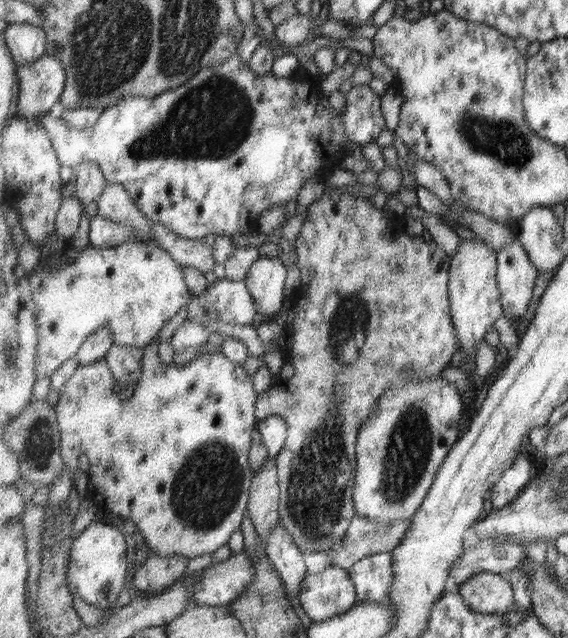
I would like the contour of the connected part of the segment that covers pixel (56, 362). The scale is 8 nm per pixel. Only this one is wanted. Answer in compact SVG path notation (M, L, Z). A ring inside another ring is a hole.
M135 240L107 248L87 245L77 259L69 260L69 265L61 262L55 270L36 267L29 274L39 325L37 379L51 377L65 362L75 358L81 346L97 329L111 329L117 345L145 349L161 333L161 328L184 310L193 295L184 276L185 268L157 245Z

